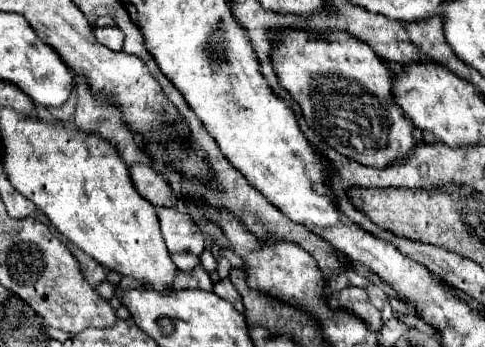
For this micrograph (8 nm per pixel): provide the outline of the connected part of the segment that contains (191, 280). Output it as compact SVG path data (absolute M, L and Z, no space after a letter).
M196 267L192 273L184 273L180 271L176 281L174 281L176 289L202 289L202 291L212 291L214 283L208 275L208 271L204 267Z

